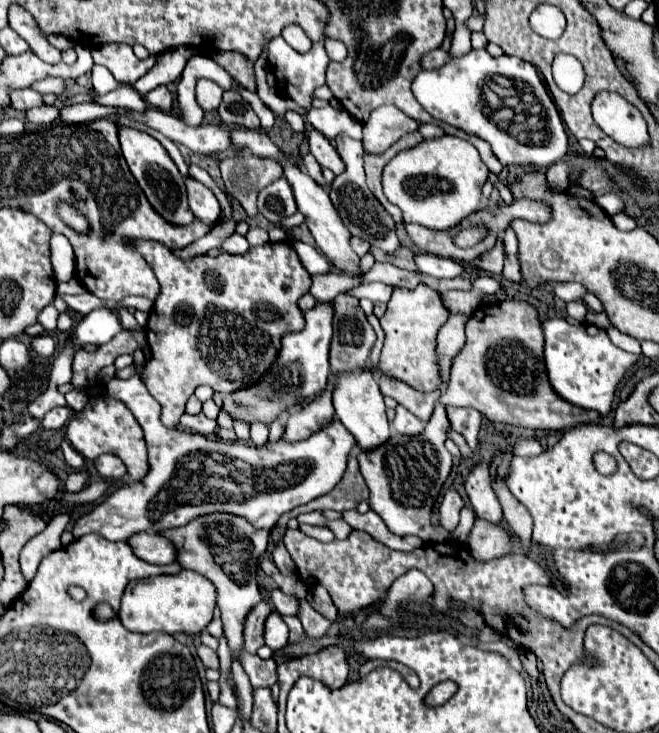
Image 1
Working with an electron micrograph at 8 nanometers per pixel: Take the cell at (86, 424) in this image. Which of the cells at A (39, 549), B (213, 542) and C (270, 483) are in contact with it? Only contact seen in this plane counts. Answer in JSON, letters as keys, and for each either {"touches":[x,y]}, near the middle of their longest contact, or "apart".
{"A":"apart","B":"apart","C":{"touches":[142,431]}}

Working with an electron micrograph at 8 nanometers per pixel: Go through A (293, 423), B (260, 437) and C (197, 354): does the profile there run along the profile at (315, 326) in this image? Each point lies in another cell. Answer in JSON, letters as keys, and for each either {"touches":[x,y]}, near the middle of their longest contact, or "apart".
{"A":{"touches":[308,401]},"B":{"touches":[260,422]},"C":{"touches":[275,358]}}

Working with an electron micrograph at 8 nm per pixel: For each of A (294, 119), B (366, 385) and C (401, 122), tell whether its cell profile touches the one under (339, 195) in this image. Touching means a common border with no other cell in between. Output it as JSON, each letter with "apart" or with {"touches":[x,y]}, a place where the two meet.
{"A":"apart","B":"apart","C":{"touches":[362,147]}}

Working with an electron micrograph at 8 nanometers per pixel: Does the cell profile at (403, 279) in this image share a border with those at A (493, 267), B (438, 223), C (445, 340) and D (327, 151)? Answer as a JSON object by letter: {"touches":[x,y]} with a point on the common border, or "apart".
{"A":"apart","B":"apart","C":"apart","D":"apart"}

